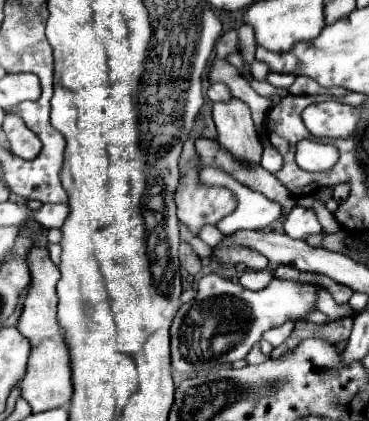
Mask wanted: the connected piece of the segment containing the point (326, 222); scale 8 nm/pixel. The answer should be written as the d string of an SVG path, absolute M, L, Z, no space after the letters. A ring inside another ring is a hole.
M309 195L309 197L297 199L297 203L299 203L301 207L309 207L309 209L315 211L315 215L317 215L321 227L323 227L323 233L337 233L337 231L341 229L341 225L337 225L335 215L327 211L327 207L325 207L323 201L319 201L319 199L315 199L315 197Z

